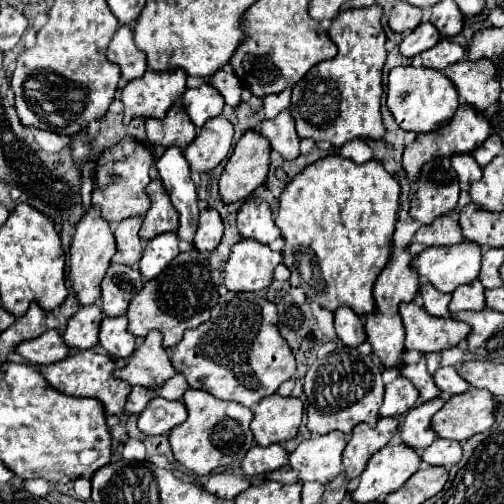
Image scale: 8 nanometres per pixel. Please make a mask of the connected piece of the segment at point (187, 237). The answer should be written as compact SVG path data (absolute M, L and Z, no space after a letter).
M171 147L171 149L165 149L163 157L157 161L157 169L171 197L171 203L179 213L177 237L193 245L193 237L197 233L199 211L197 211L197 191L189 177L191 175L189 163L185 161L181 149Z

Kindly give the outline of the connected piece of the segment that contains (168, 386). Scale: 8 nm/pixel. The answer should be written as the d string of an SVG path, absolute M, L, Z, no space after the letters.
M175 375L173 379L169 379L165 383L165 387L161 389L161 397L167 397L167 399L181 399L185 389L189 389L187 381L183 375Z

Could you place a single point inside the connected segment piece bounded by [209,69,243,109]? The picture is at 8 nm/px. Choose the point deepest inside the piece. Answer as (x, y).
(225, 82)

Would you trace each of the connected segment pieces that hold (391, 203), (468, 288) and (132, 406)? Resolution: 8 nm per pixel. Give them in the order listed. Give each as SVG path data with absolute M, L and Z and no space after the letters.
M335 155L309 165L287 185L287 189L279 197L279 213L275 223L285 239L283 263L291 271L291 285L301 287L307 299L319 303L323 309L335 311L339 307L335 311L335 331L337 337L351 349L359 347L367 339L359 315L373 313L373 305L375 305L373 285L391 257L391 249L393 249L391 237L395 231L397 209L399 209L399 183L393 175L389 175L383 169L381 163L367 161L363 165L357 165L351 159L335 157Z
M475 279L469 285L461 285L453 291L453 299L449 303L449 311L451 313L459 313L459 311L481 311L485 309L485 289L481 285L479 279Z
M133 387L129 397L127 397L127 403L125 403L125 411L127 413L133 413L133 415L139 415L147 403L155 397L155 393L151 389L145 389L145 387Z

